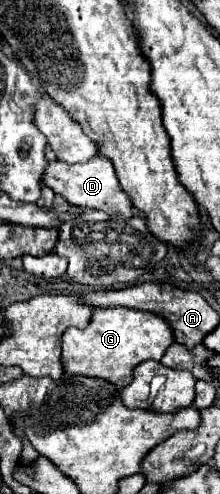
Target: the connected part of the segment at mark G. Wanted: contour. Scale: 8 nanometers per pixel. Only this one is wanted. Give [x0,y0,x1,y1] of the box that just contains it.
[62,308,174,388]

